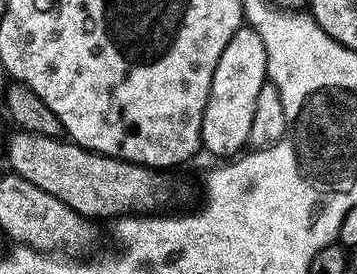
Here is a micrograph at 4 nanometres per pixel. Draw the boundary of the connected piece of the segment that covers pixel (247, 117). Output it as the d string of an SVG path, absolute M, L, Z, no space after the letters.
M241 29L226 45L226 53L222 53L222 61L218 61L218 73L214 73L214 85L210 89L210 101L206 105L206 117L202 125L202 137L205 141L212 139L212 151L224 157L236 157L248 147L250 128L254 126L254 109L258 106L258 93L262 93L264 84L269 82L268 58L266 45L262 45L262 37L251 29Z

